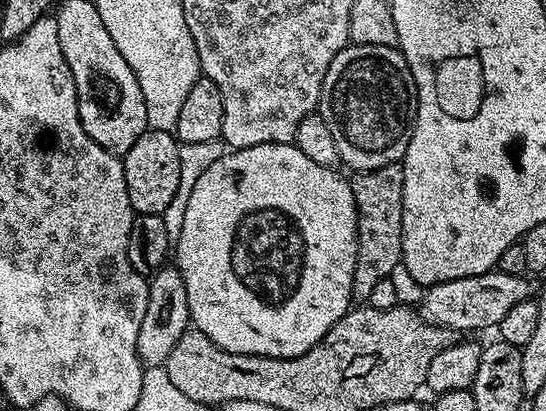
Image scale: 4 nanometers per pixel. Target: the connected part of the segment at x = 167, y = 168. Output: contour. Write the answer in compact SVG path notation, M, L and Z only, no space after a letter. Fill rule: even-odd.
M156 128L145 131L121 159L125 170L125 186L129 190L131 209L138 215L162 216L166 208L175 204L175 195L181 186L180 141L172 133Z

